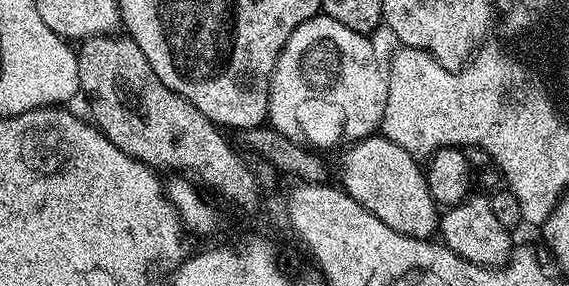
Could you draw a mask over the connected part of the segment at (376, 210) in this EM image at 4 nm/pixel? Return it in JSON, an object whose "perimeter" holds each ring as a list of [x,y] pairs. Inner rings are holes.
{"perimeter":[[[374,135],[365,138],[364,141],[356,142],[352,147],[346,148],[345,153],[345,175],[343,177],[343,188],[351,194],[359,204],[371,215],[383,219],[387,227],[399,231],[408,237],[432,238],[439,229],[439,206],[434,201],[431,191],[427,187],[425,169],[420,165],[418,158],[412,157],[403,147],[391,143],[386,137]]]}

